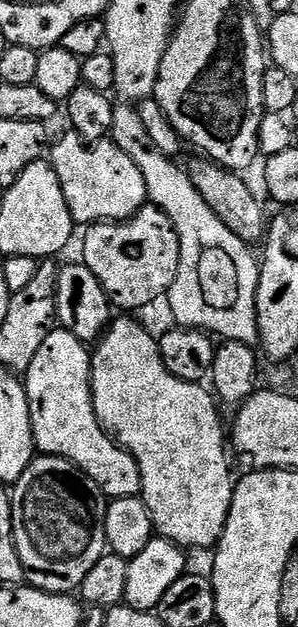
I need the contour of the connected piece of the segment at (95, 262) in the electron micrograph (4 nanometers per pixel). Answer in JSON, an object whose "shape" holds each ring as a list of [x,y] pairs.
{"shape":[[[152,204],[143,205],[141,211],[126,221],[103,221],[97,225],[89,226],[82,237],[81,264],[87,265],[100,279],[100,287],[108,295],[111,306],[118,311],[130,311],[126,309],[142,309],[153,301],[158,301],[167,296],[176,279],[176,271],[180,271],[180,239],[173,229],[172,219],[164,210],[157,209]]]}

